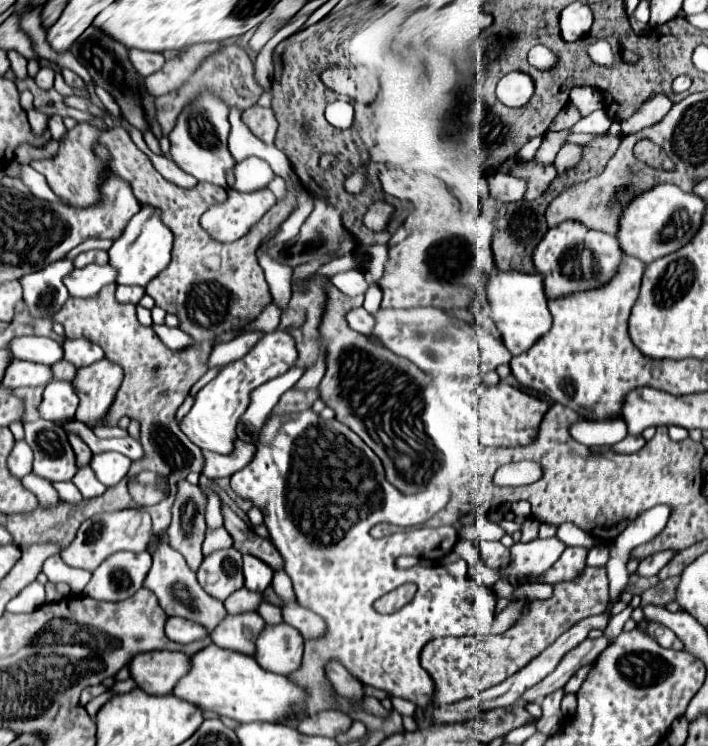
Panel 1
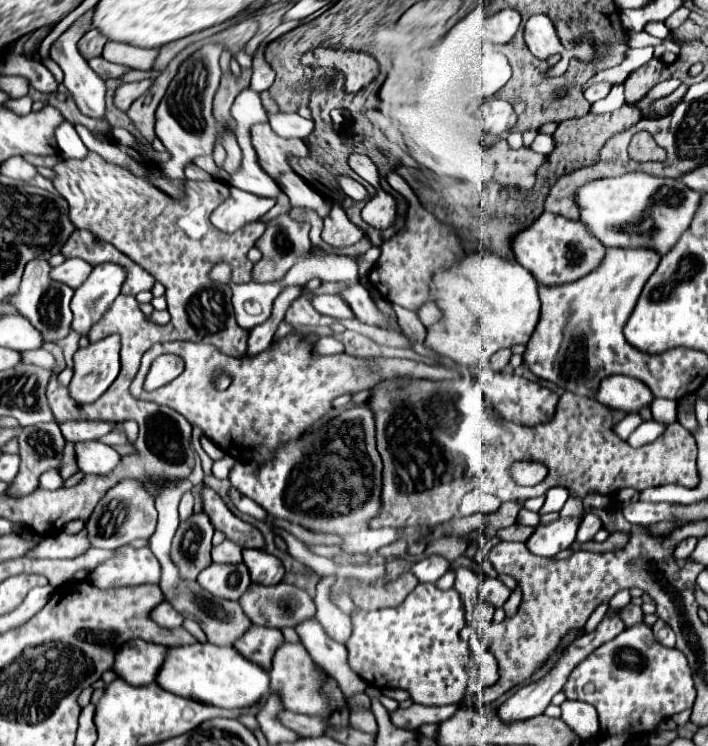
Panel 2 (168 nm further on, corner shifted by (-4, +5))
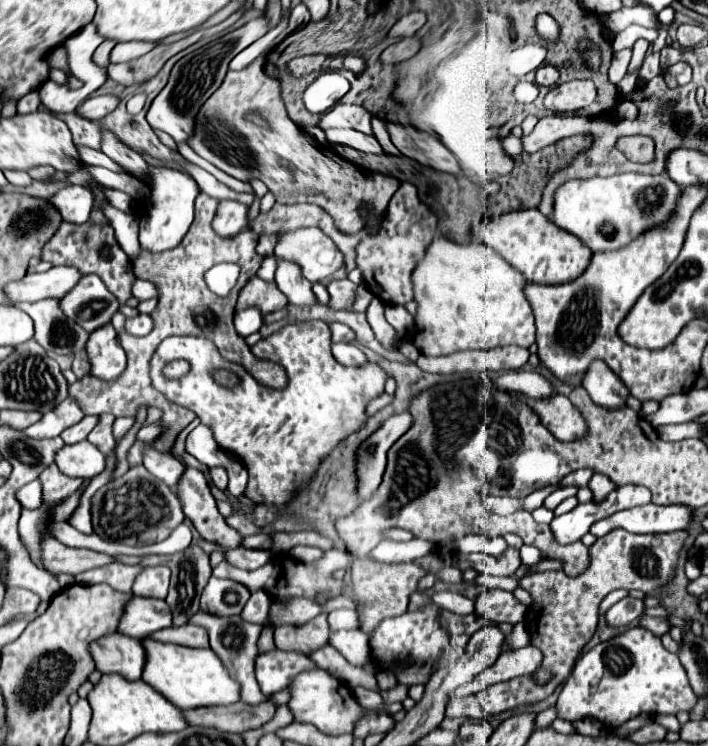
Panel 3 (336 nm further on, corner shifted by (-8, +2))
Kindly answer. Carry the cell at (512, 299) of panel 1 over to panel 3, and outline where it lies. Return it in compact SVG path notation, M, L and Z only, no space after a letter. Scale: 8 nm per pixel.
M439 235L435 237L435 241L431 241L431 247L425 251L423 261L415 265L411 281L417 313L415 327L403 337L403 341L413 343L419 353L439 357L465 349L495 349L503 345L519 345L523 349L529 349L535 343L533 311L523 295L525 279L491 247L483 243L459 245Z

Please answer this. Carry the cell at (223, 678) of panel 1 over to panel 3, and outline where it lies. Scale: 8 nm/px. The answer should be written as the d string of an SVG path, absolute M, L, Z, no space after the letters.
M143 639L143 649L147 651L143 681L175 707L195 709L207 705L231 705L239 701L239 683L229 677L227 669L211 649L191 649L183 645L159 643L155 639Z

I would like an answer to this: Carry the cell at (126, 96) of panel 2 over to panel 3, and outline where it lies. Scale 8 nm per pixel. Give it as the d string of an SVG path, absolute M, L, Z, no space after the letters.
M99 95L99 97L89 97L81 103L81 107L75 111L79 117L97 121L103 119L107 113L111 113L117 107L119 99L115 95Z

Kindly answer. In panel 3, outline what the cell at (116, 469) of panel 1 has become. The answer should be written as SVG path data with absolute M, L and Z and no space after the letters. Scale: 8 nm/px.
M81 441L75 445L65 445L55 455L55 465L67 477L91 479L105 467L105 455L91 445L89 441Z

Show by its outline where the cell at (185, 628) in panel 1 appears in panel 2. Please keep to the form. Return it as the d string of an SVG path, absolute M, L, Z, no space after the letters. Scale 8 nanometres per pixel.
M161 602L153 612L151 612L151 618L163 626L163 628L177 628L177 626L183 626L183 616L171 608L171 604L167 602Z

